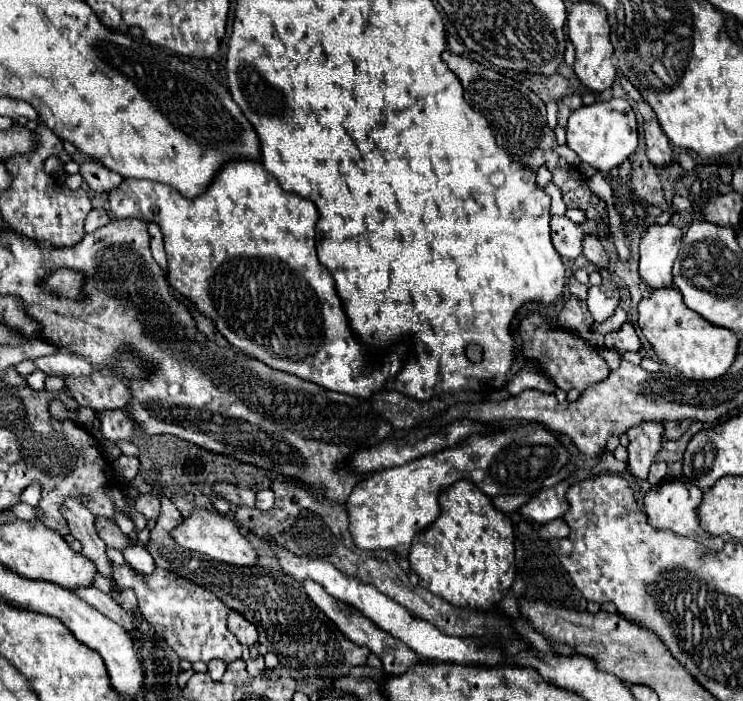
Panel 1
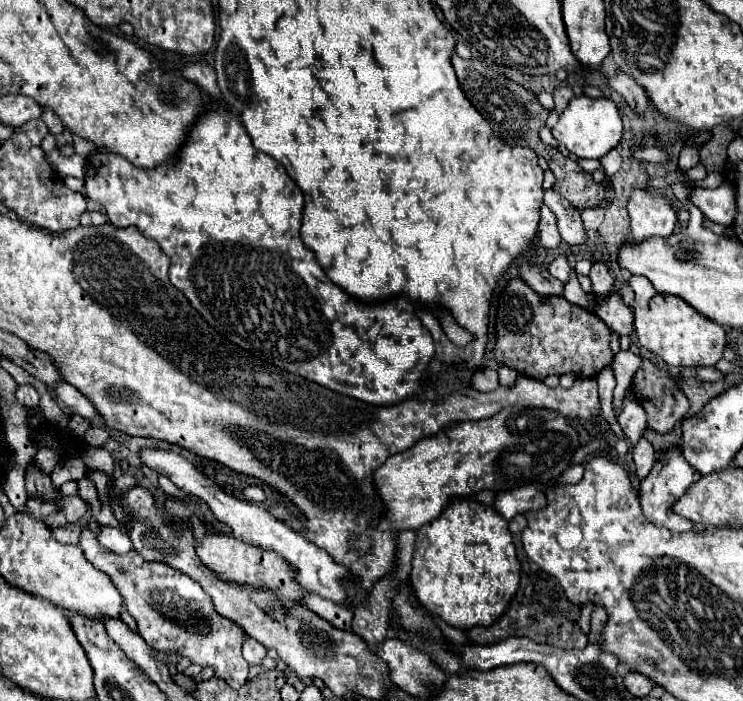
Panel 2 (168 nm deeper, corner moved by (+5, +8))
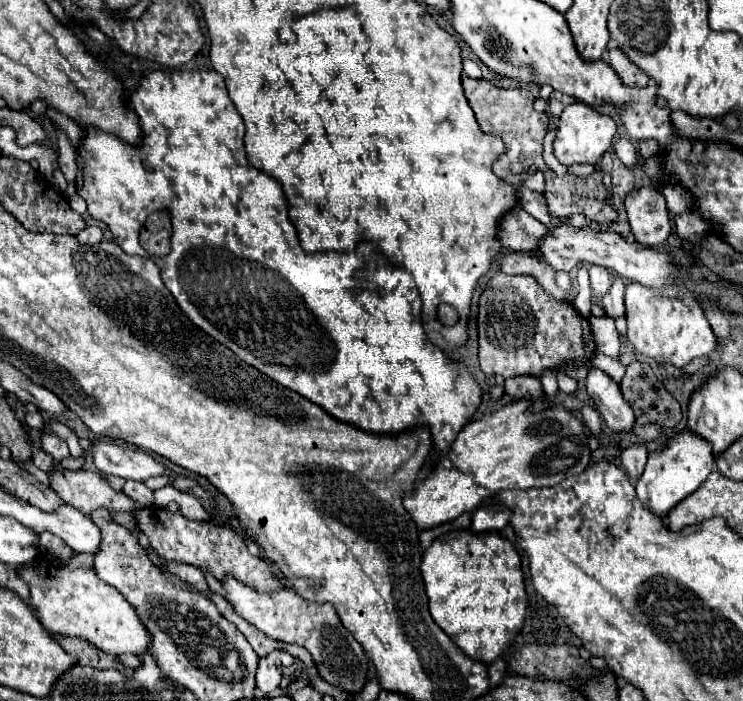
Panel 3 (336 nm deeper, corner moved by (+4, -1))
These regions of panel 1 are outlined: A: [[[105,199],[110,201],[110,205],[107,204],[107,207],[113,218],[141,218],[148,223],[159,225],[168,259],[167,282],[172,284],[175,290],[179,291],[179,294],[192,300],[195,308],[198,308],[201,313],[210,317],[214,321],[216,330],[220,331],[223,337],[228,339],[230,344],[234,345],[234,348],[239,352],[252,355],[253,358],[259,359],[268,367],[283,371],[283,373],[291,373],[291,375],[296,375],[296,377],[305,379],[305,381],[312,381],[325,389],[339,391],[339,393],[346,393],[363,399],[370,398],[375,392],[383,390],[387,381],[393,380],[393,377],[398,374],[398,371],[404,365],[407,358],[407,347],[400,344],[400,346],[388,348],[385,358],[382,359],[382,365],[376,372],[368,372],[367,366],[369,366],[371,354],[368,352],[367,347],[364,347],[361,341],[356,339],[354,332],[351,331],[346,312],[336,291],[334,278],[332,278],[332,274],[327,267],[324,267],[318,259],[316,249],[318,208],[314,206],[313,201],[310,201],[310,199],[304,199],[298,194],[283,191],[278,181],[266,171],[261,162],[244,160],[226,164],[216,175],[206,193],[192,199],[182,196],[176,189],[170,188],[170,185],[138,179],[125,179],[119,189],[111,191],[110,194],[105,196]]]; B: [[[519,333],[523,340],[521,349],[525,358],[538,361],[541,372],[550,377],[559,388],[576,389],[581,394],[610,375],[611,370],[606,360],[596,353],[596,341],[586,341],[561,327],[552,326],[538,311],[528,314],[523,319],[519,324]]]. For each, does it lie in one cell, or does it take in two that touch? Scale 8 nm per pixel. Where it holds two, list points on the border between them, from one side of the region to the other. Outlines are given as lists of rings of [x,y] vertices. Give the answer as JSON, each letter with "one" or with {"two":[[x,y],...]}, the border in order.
{"A":"one","B":"one"}

